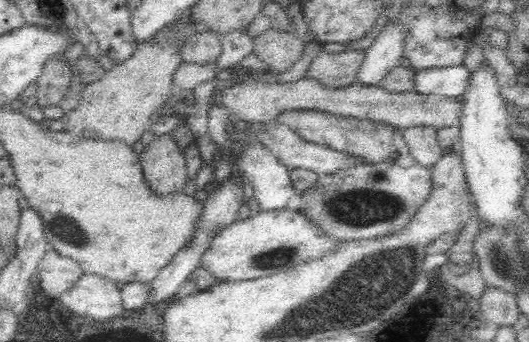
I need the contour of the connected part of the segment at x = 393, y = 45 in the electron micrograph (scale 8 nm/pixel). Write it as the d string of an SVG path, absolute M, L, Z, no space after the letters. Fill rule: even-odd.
M393 27L383 28L373 44L364 51L363 62L357 68L355 82L367 86L378 86L379 81L398 65L401 54L403 33Z

